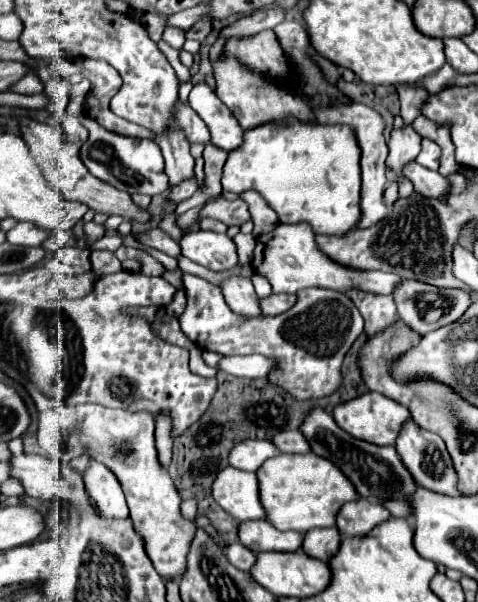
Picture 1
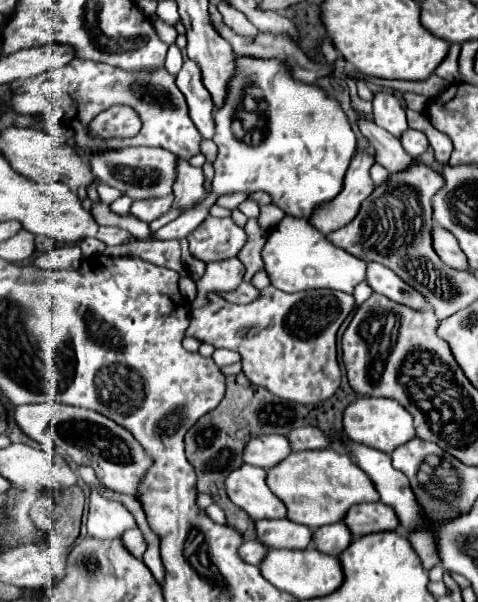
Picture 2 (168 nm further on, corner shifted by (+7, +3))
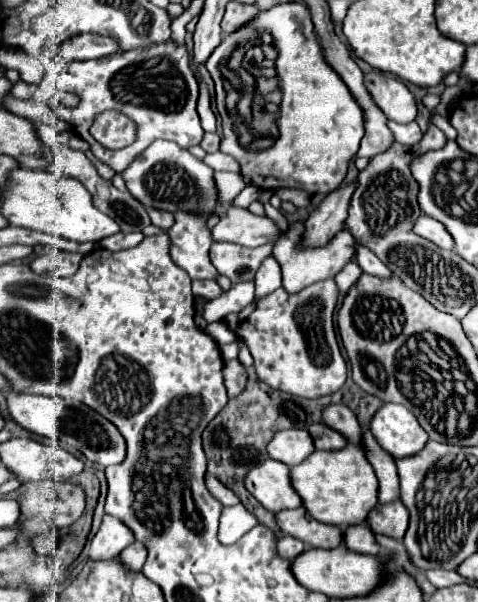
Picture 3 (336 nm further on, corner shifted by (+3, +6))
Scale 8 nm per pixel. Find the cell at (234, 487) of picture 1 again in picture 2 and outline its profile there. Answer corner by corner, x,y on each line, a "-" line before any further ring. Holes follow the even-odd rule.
243,464
227,476
227,494
233,500
233,504
243,508
253,520
285,518
287,508
269,490
265,478
267,472
263,468

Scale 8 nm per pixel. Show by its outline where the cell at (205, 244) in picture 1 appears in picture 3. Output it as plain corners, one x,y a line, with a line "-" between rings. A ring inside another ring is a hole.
229,207
211,229
211,239
215,243
235,243
243,247
259,247
275,241
277,235
279,231
269,217
253,215
241,207

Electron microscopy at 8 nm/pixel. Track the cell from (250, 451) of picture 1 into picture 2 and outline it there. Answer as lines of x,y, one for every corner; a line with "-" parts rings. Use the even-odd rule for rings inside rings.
269,434
269,436
259,436
249,440
249,444
245,446
243,452
243,462
259,466
259,468
273,468
279,462
285,460
285,456
289,456
293,452
287,436
281,434

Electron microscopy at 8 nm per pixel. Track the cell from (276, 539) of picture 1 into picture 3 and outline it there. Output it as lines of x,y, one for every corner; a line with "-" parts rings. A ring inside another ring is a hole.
303,507
291,511
279,511
275,517
279,529
285,535
295,537
309,547
333,549
339,547
343,541
343,531
339,527
315,521

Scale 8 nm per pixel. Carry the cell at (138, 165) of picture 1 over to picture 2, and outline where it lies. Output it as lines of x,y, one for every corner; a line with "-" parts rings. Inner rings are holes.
125,148
125,150
113,150
89,156
93,174
105,182
107,186
113,186
127,194
131,200
149,200
149,198
161,198
173,194
173,180
177,178
175,166
177,156
173,156
169,150
161,148

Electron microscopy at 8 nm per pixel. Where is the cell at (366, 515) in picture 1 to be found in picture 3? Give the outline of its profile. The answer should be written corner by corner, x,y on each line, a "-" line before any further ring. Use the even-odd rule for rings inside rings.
399,499
391,503
379,503
369,511
367,525
375,535
387,535
401,541
409,525
409,511

